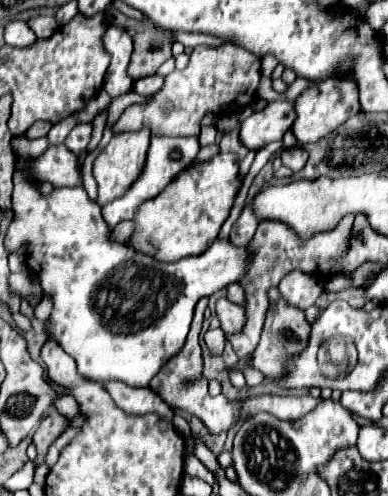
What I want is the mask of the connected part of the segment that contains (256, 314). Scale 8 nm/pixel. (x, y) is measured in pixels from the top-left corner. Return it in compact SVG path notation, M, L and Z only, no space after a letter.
M347 214L345 218L341 218L341 222L333 230L315 234L309 240L301 240L283 222L273 222L273 220L261 220L259 222L255 238L249 244L249 246L253 246L253 250L257 250L257 258L253 258L253 266L251 266L249 274L241 280L241 286L243 286L245 296L247 296L247 308L245 308L247 324L245 324L245 330L241 334L227 336L227 340L233 344L233 350L235 350L235 354L239 358L251 354L255 350L257 342L259 342L263 320L265 320L265 312L269 308L267 290L273 288L273 286L277 286L279 280L287 272L291 272L293 268L297 268L297 266L299 266L299 270L303 270L307 274L313 274L313 276L319 276L321 272L323 272L323 276L331 274L335 270L335 258L341 256L341 254L345 254L345 246L347 246L347 240L349 240L349 230L351 230L351 224L353 224L353 218L355 216Z

